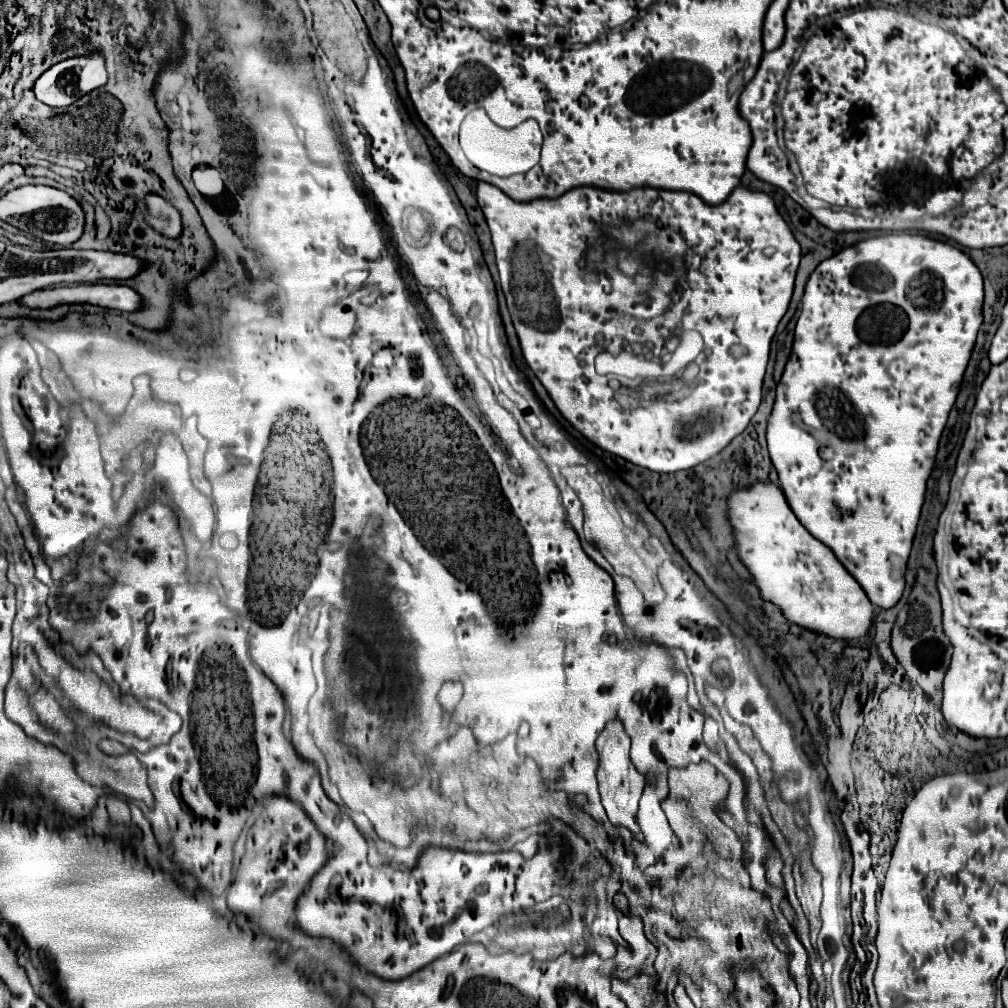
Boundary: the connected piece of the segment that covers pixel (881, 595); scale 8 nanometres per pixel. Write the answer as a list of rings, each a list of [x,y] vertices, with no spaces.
[[[886,234],[858,242],[834,254],[832,258],[822,260],[806,282],[802,296],[802,312],[798,316],[794,330],[792,352],[786,362],[784,374],[776,386],[776,402],[768,418],[768,432],[766,432],[768,454],[778,472],[778,480],[786,496],[786,502],[800,520],[800,524],[806,526],[806,530],[812,532],[812,536],[816,536],[836,554],[842,566],[850,572],[850,576],[854,576],[854,580],[862,586],[870,602],[878,608],[892,608],[904,592],[906,560],[912,548],[912,538],[924,504],[926,480],[934,468],[940,434],[954,406],[966,364],[970,360],[976,342],[978,328],[982,324],[982,300],[984,300],[982,274],[974,266],[974,262],[966,254],[962,254],[956,246],[920,234]]]

